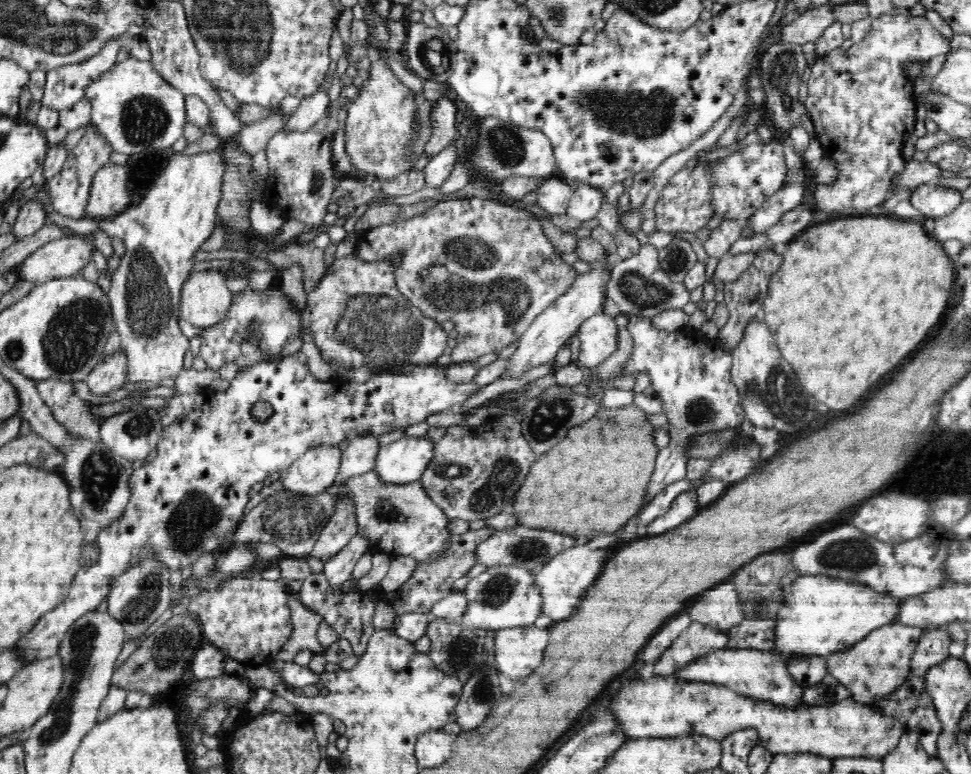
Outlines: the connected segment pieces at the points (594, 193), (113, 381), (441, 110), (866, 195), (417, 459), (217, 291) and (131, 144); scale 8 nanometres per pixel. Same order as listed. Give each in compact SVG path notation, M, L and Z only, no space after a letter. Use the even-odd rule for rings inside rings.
M575 184L566 214L586 222L597 216L604 198L604 191L590 184Z
M121 348L110 358L98 362L86 378L90 392L94 396L106 396L124 388L124 382L128 378L126 365L127 358Z
M442 96L431 110L430 122L432 122L432 134L424 151L431 159L438 152L442 152L456 136L459 108L456 101Z
M900 10L900 12L889 13L880 18L876 18L872 22L872 30L868 32L867 36L864 37L860 42L854 43L848 50L843 50L842 47L831 50L827 55L815 60L813 64L811 75L809 78L808 84L808 98L805 102L805 106L809 111L811 120L813 121L814 130L816 138L819 140L821 147L823 149L824 156L832 159L838 167L838 176L832 184L818 184L814 192L813 197L813 208L824 212L825 214L829 213L842 213L842 212L851 212L855 216L865 216L876 214L878 208L886 200L886 196L895 189L893 186L893 178L902 171L904 168L904 159L903 159L903 146L906 140L912 136L915 132L915 124L918 119L916 119L916 105L917 96L913 92L913 80L906 76L903 73L903 68L910 66L913 62L926 62L931 58L934 58L938 55L946 55L950 52L949 40L942 37L942 34L932 27L932 24L925 18L916 17L910 15L909 10Z
M427 436L421 438L403 437L380 448L374 471L386 484L410 484L424 474L426 466L434 456L434 444Z
M213 269L190 272L180 292L181 318L195 327L213 326L227 313L232 297L224 272Z
M130 56L93 81L84 88L84 98L92 105L90 125L108 141L113 152L138 155L146 148L171 147L183 136L187 124L185 96L165 82L150 61Z

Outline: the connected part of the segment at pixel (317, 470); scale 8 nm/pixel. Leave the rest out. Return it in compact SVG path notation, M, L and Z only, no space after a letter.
M338 446L308 450L285 472L282 484L293 494L313 496L337 482L342 462Z

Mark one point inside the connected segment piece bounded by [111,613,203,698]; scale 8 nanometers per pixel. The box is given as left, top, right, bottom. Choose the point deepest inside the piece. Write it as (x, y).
(159, 661)

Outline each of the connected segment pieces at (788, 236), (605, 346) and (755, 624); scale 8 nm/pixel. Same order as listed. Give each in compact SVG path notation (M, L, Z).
M803 204L795 206L785 212L782 218L766 232L768 239L772 240L774 245L778 242L790 243L810 227L810 222L815 222L813 213L813 209L807 209Z
M601 311L588 317L577 332L580 339L580 364L597 367L618 348L618 326L614 319Z
M775 618L744 619L726 633L728 649L776 651Z

